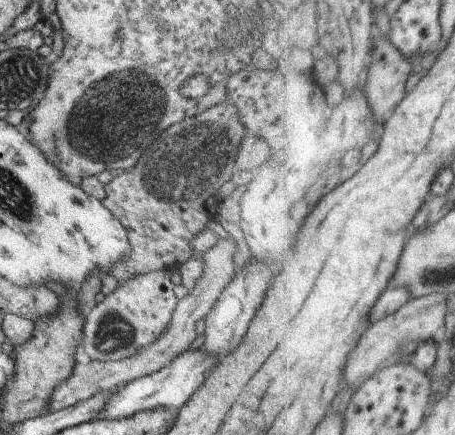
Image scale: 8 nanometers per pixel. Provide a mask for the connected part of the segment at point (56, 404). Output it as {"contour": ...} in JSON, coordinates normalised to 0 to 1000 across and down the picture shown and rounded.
{"contour":[[[512,545],[481,549],[477,561],[446,582],[451,598],[451,621],[446,634],[426,648],[426,660],[415,680],[391,687],[385,713],[371,740],[371,754],[327,795],[305,800],[297,814],[275,823],[275,828],[222,832],[200,828],[193,837],[169,834],[160,860],[147,869],[147,878],[125,883],[125,892],[112,906],[108,920],[108,945],[125,947],[143,936],[160,933],[178,920],[196,920],[200,910],[218,906],[218,901],[244,901],[266,885],[277,885],[290,874],[314,869],[336,860],[352,846],[367,841],[393,814],[411,807],[424,782],[433,777],[431,745],[437,736],[448,733],[473,708],[484,671],[512,644],[521,616],[512,607],[521,579],[521,561]]]}

